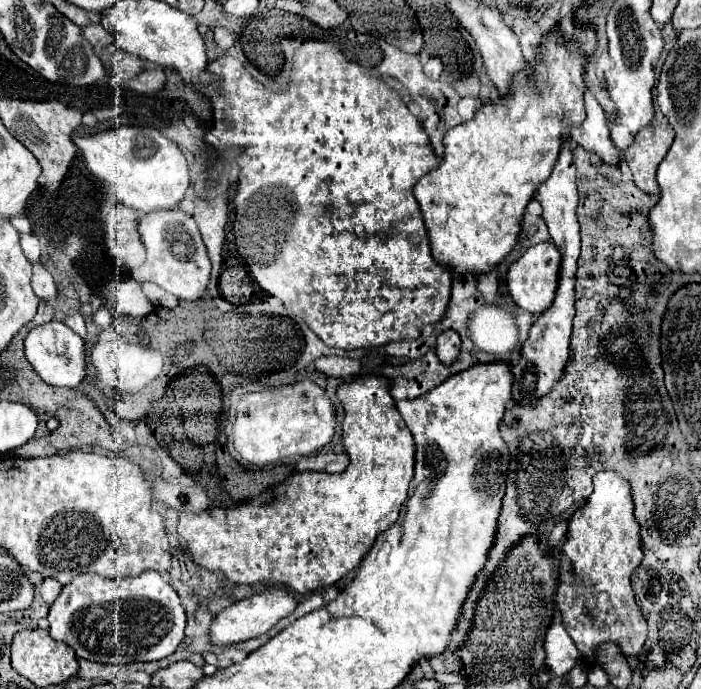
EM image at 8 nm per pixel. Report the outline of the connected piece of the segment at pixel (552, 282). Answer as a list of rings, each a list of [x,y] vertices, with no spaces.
[[[552,241],[528,247],[528,251],[516,263],[512,263],[510,271],[508,271],[508,289],[510,289],[514,303],[534,315],[544,313],[556,297],[560,261],[562,261],[562,255],[558,253],[558,249]]]

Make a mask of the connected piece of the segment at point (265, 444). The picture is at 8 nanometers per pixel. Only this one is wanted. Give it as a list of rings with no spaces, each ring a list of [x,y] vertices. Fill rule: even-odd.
[[[298,381],[272,391],[244,393],[238,401],[232,429],[234,447],[242,459],[264,465],[284,457],[306,457],[328,445],[336,429],[336,405],[314,381]]]

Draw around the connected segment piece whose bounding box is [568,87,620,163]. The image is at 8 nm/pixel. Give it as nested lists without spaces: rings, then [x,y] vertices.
[[[588,87],[584,91],[584,105],[586,105],[586,119],[580,125],[572,125],[568,129],[570,139],[574,139],[582,149],[598,153],[606,163],[620,161],[620,153],[610,139],[606,113]]]

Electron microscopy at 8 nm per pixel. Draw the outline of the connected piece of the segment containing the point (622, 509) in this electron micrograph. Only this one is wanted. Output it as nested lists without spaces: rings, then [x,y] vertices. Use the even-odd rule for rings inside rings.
[[[600,471],[594,475],[594,493],[588,499],[586,507],[576,511],[568,523],[566,541],[560,547],[560,577],[556,587],[556,607],[562,611],[564,627],[572,641],[576,643],[584,663],[596,663],[596,649],[602,643],[616,643],[624,657],[638,655],[648,629],[646,619],[636,605],[634,591],[630,587],[630,575],[642,561],[642,547],[640,547],[640,525],[634,517],[634,501],[630,495],[630,485],[614,471]]]

